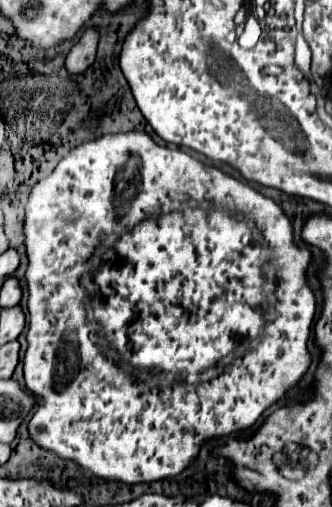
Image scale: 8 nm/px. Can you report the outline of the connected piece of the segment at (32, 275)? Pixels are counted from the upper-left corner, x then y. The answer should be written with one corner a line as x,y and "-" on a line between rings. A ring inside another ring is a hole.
117,133
117,135
105,135
101,139
95,141
87,141
83,145
79,145
77,149
73,149
57,167
55,171
45,177
43,181
39,181
31,195
29,195
29,203
27,203
27,219
25,219
25,245
27,245
27,255
29,255
29,269
27,269
27,285
29,285
29,333
27,333
27,353
25,353
25,387
37,395
41,399
39,407
35,409
33,419
29,421
29,435
33,437
33,441
49,451
55,451
59,457
63,459
73,459
75,463
79,463
81,467
89,469
93,475
103,477
103,479
117,479
117,481
125,481
125,483
143,483
143,481
157,481
157,479
165,479
165,477
173,477
177,473
181,473
199,453
199,447
205,439
211,437
225,437
231,435
235,431
243,431
247,427
251,427
265,409
269,409
275,401
279,401
281,397
285,397
297,383
299,379
305,375
309,363
311,363
311,355
307,349
307,339
311,333
311,325
313,325
313,317
315,317
315,297
307,287
306,270
311,263
312,256
307,246
296,245
293,241
293,227
287,219
287,215
281,211
281,207
269,199
263,197
261,193
257,193
255,189
251,189
249,185
229,177
227,173
223,173
221,169
215,167
207,167
201,161
189,157
187,153
181,153
177,149
163,149
159,145
155,145
155,141
151,139
151,143
147,141
151,139
147,137
135,137
133,145
125,145
125,133
-
205,197
213,197
213,201
217,201
217,205
229,205
229,209
237,209
237,213
245,213
245,217
249,217
249,221
257,221
257,229
261,229
261,237
263,237
265,245
268,247
268,262
270,267
275,271
276,288
274,295
276,298
276,312
270,315
267,311
267,301
261,295
261,275
259,269
261,265
267,263
267,249
257,247
255,245
255,235
251,229
251,223
239,221
235,219
235,215
221,211
221,209
213,209
209,215
205,215
205,211
201,211
199,207
191,209
185,207
183,213
172,213
180,211
181,205
185,205
185,201
205,201
-
125,221
125,229
129,229
129,233
125,233
117,243
115,243
115,253
113,257
108,253
103,253
100,259
105,262
99,267
99,271
95,271
95,291
97,291
97,303
95,303
95,311
87,315
87,305
89,301
93,301
93,293
91,289
87,289
87,281
85,281
85,269
89,269
89,265
93,265
91,257
95,255
95,245
99,245
105,223
109,229
115,229
115,223
-
89,317
97,319
101,325
101,331
105,333
105,337
109,339
109,349
105,351
105,355
99,355
103,361
97,363
93,359
85,361
81,359
81,327
87,327
87,331
91,333
93,327
89,325
-
231,357
233,361
223,365
223,373
217,375
217,379
211,381
201,381
201,373
209,367
215,367
221,359
-
114,359
119,361
127,361
131,363
131,367
135,369
161,369
169,375
169,381
165,381
167,385
139,385
137,383
137,373
132,375
132,371
119,362
116,364

